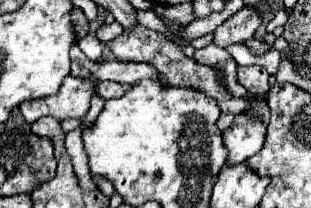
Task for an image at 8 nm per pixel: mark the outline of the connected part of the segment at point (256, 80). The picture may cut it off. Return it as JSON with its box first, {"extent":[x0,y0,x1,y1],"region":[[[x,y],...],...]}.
{"extent":[236,67,270,95],"region":[[[238,67],[236,69],[238,73],[238,81],[240,85],[246,87],[246,91],[250,95],[266,95],[270,91],[270,75],[266,73],[264,67]]]}

